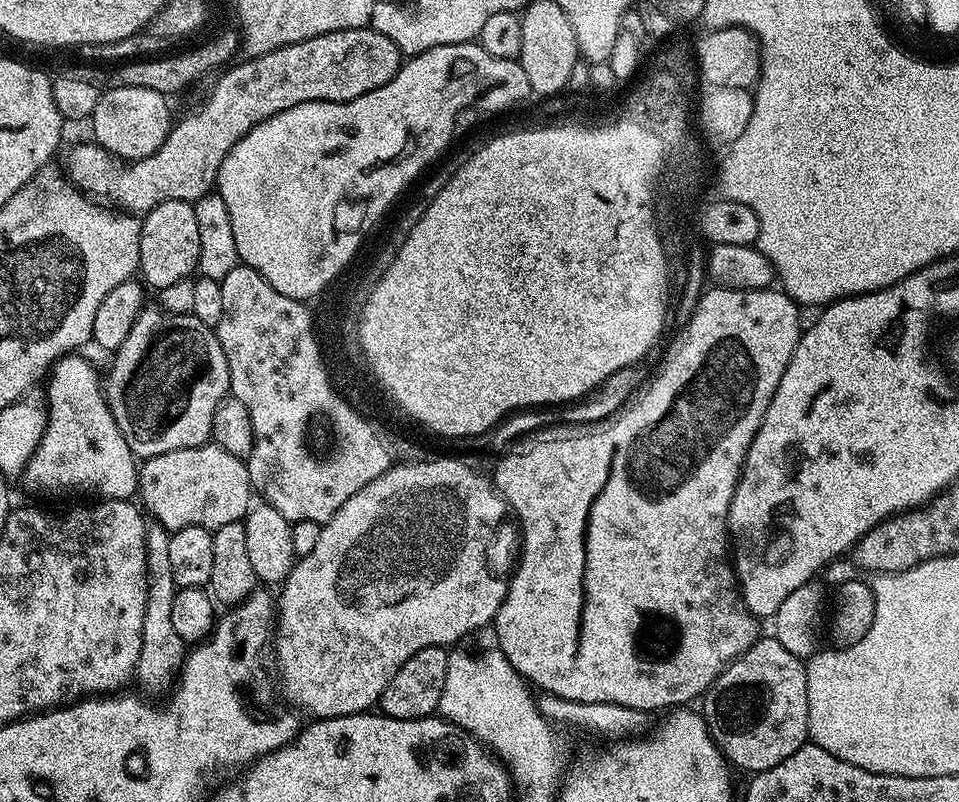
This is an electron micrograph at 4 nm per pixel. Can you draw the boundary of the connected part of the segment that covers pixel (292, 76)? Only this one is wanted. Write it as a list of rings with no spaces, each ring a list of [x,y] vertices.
[[[371,26],[318,34],[309,40],[287,44],[261,56],[244,58],[241,64],[233,63],[227,70],[219,73],[220,81],[213,86],[212,93],[204,100],[204,105],[181,120],[179,117],[169,130],[166,142],[154,155],[123,164],[95,142],[76,144],[68,152],[67,179],[93,201],[107,202],[128,214],[143,214],[154,210],[154,206],[171,200],[201,200],[215,189],[216,175],[222,166],[222,158],[226,158],[226,154],[251,128],[302,102],[342,102],[353,100],[362,94],[370,94],[370,90],[386,86],[386,82],[390,82],[390,78],[394,78],[394,74],[400,69],[401,63],[402,53],[398,46],[394,46],[394,42],[386,38],[386,34],[374,31]]]

